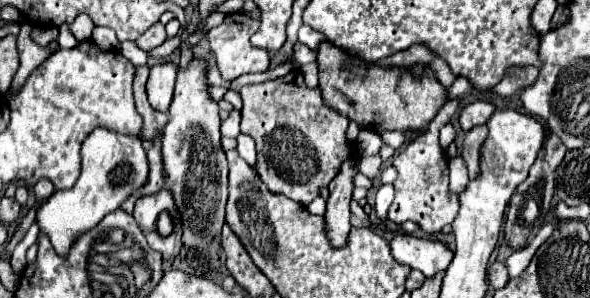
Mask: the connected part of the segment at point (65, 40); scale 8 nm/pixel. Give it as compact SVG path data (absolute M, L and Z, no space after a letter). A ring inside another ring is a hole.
M60 26L60 36L58 36L58 46L60 48L74 48L78 40L68 32L68 26Z

